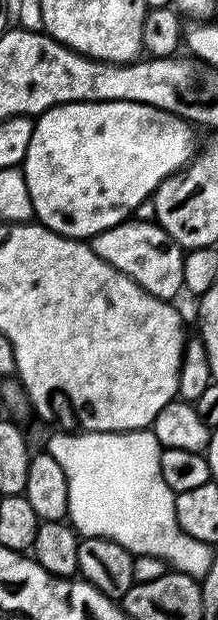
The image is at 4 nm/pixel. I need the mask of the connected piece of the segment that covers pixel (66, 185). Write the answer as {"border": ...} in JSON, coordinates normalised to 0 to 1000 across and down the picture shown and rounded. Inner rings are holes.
{"border":[[[376,163],[372,166],[317,166],[312,169],[266,169],[225,179],[179,184],[156,190],[151,224],[133,224],[133,244],[115,244],[115,256],[101,263],[101,276],[115,282],[115,302],[133,302],[133,321],[151,321],[156,355],[211,369],[275,376],[289,382],[339,382],[349,385],[413,385],[445,381],[463,373],[482,373],[523,363],[587,355],[606,348],[615,337],[638,337],[656,329],[688,326],[729,306],[729,297],[761,285],[794,284],[858,271],[881,253],[904,245],[894,234],[894,215],[881,197],[839,194],[835,189],[803,187],[798,182],[761,182],[720,173],[683,173],[665,166],[592,166],[587,163]]]}

